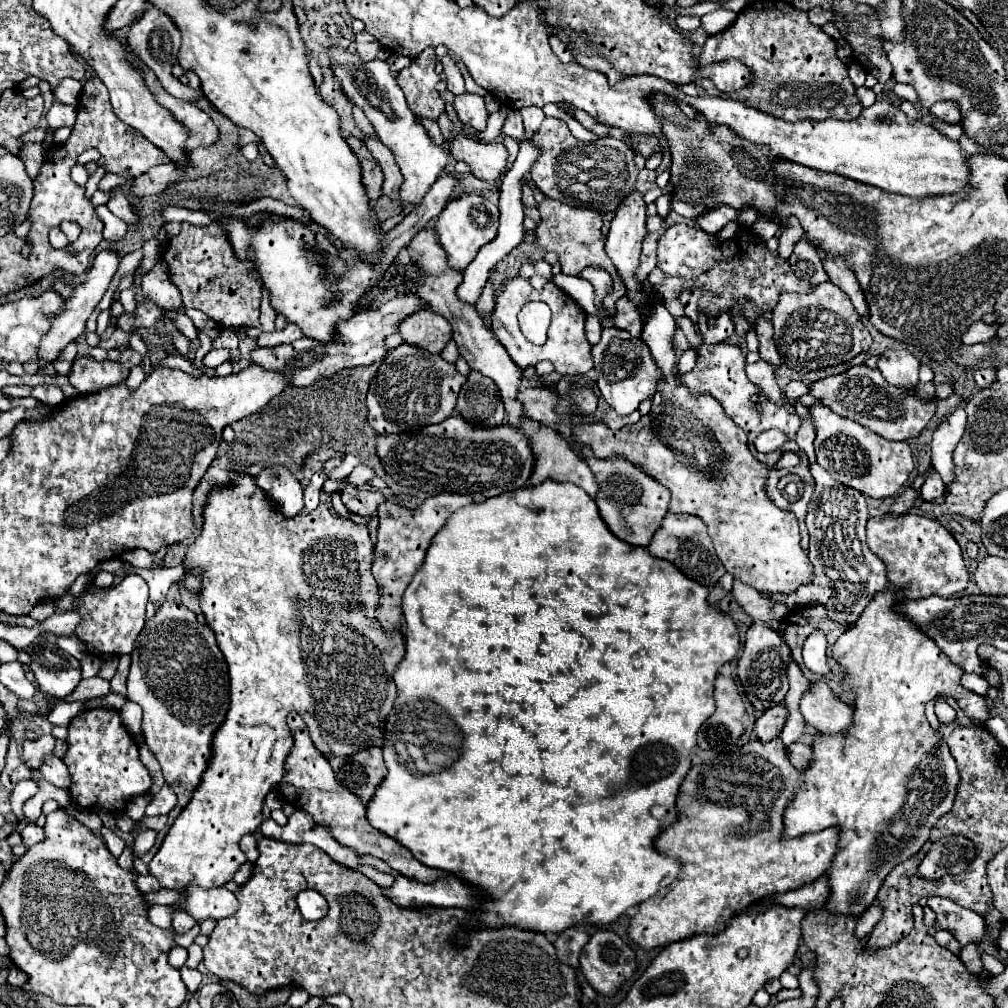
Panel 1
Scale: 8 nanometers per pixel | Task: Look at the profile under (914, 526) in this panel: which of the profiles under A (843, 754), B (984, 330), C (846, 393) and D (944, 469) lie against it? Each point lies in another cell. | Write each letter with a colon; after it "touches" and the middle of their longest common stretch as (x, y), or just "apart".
A: touches (897, 590)
B: apart
C: apart
D: apart

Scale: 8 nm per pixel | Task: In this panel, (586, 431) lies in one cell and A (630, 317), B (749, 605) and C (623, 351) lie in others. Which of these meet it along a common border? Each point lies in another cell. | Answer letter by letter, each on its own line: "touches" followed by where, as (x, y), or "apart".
A: touches (639, 309)
B: touches (751, 586)
C: touches (657, 365)

